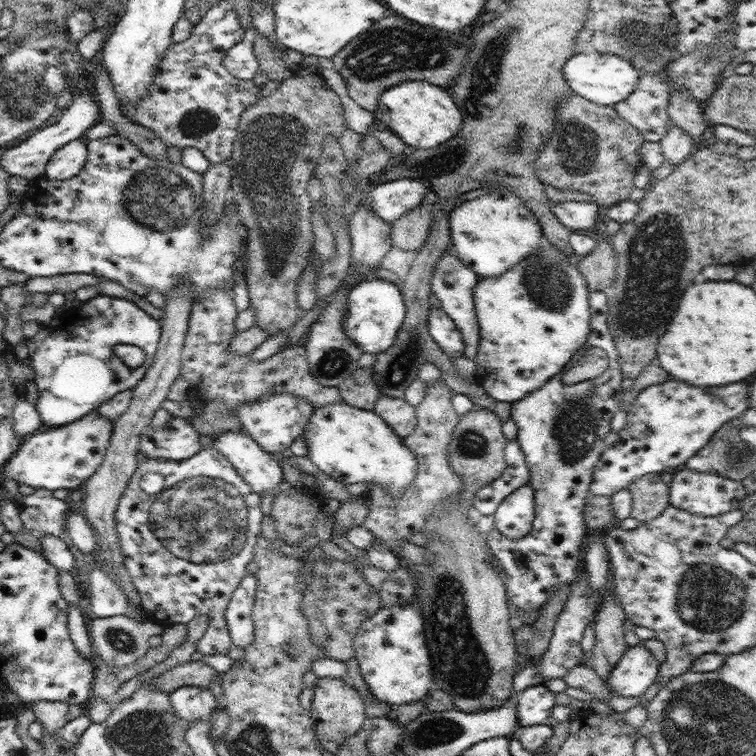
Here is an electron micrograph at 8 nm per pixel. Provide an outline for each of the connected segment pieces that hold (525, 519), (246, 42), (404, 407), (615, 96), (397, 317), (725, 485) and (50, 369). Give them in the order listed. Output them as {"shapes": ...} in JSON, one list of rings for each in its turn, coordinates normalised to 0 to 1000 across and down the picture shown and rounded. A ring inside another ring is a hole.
{"shapes":[[[[704,639],[685,646],[657,671],[653,700],[677,714],[698,708],[708,688],[708,653]]],[[[340,38],[324,40],[321,53],[304,63],[295,78],[295,86],[306,101],[319,107],[335,107],[336,101],[343,97],[343,85],[335,69],[336,56],[340,50]]],[[[505,522],[499,530],[493,542],[504,550],[516,566],[529,578],[545,574],[550,567],[549,537],[542,536],[536,528]]],[[[796,69],[762,70],[750,79],[743,97],[749,111],[762,122],[762,126],[783,132],[787,138],[813,139],[829,131],[844,112],[847,94],[828,79],[815,71]]],[[[489,366],[475,372],[460,389],[460,415],[455,418],[455,442],[479,466],[500,468],[515,462],[524,450],[536,422],[536,402],[529,381],[517,372]]],[[[899,619],[889,631],[885,642],[885,667],[906,677],[927,683],[951,683],[958,677],[976,675],[980,663],[988,657],[980,636],[952,630],[947,626],[923,624],[910,619]]],[[[132,389],[122,397],[99,401],[97,406],[89,406],[82,413],[74,414],[65,429],[53,429],[53,433],[44,447],[36,448],[34,456],[45,487],[44,504],[50,515],[50,528],[45,536],[50,541],[57,566],[101,558],[156,519],[176,516],[198,487],[213,446],[213,425],[196,417],[183,402],[164,394]],[[160,455],[185,459],[192,466],[190,481],[183,485],[167,484],[149,463],[149,459]]]]}

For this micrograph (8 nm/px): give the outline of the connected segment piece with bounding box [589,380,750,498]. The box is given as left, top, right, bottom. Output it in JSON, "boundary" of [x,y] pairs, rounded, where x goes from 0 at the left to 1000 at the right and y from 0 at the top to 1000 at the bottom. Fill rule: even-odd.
{"boundary":[[[881,503],[876,508],[862,508],[844,520],[841,529],[831,537],[828,562],[819,569],[819,581],[810,591],[802,591],[795,606],[786,615],[783,639],[779,651],[787,656],[810,657],[811,653],[824,647],[832,647],[833,640],[849,628],[857,626],[878,626],[886,619],[894,619],[915,606],[937,583],[947,570],[966,556],[978,556],[992,540],[989,533],[989,505],[974,505],[960,511],[944,511],[944,513],[921,513],[907,505],[897,503]]]}

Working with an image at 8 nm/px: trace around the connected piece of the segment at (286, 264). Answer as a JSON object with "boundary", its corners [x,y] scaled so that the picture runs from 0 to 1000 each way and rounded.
{"boundary":[[[397,90],[376,106],[362,124],[344,130],[332,138],[320,152],[313,169],[313,184],[304,208],[307,241],[304,265],[315,270],[317,295],[328,306],[325,312],[325,358],[331,403],[339,415],[339,430],[354,439],[354,446],[368,438],[386,434],[399,415],[394,401],[394,370],[407,349],[414,332],[415,307],[413,296],[413,261],[406,246],[414,235],[415,224],[423,212],[431,183],[447,180],[459,169],[450,128],[422,98]]]}

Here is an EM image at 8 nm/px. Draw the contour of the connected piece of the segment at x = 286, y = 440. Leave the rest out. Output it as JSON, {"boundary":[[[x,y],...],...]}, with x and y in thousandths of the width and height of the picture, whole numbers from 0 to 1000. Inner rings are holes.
{"boundary":[[[362,520],[339,530],[320,533],[312,541],[312,550],[320,560],[324,573],[333,578],[351,597],[370,601],[377,593],[385,593],[386,586],[401,574],[405,560],[415,544],[407,528],[393,525],[386,520]]]}

